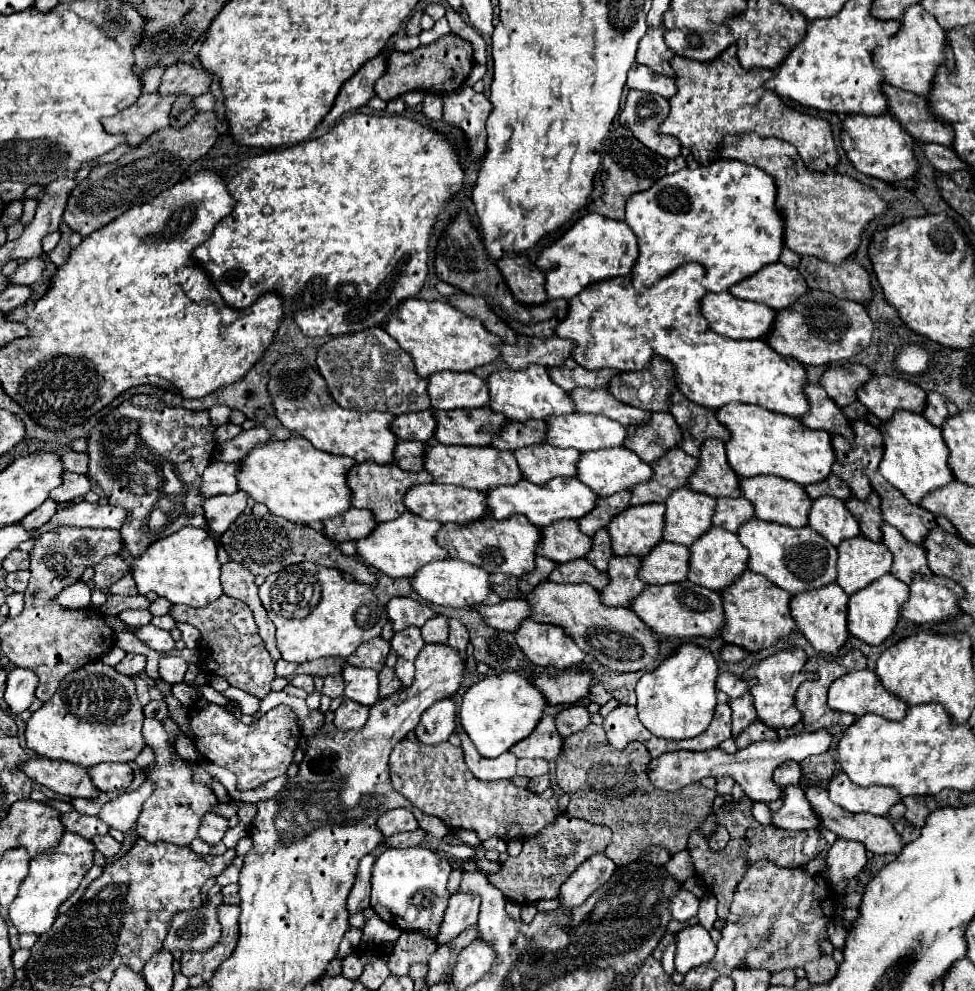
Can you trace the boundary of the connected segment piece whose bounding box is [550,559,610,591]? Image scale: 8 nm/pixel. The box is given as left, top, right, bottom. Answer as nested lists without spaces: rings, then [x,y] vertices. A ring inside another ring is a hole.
[[[576,559],[576,561],[568,561],[566,565],[558,565],[552,571],[550,581],[554,581],[554,583],[588,583],[594,589],[602,591],[610,579],[606,573],[592,567],[586,559]]]

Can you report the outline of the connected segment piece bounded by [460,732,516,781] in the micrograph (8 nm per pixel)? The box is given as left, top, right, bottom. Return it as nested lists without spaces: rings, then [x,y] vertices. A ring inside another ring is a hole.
[[[465,732],[460,733],[460,739],[461,747],[464,749],[464,761],[476,779],[496,781],[496,779],[512,779],[516,775],[516,757],[510,751],[496,759],[484,759]]]

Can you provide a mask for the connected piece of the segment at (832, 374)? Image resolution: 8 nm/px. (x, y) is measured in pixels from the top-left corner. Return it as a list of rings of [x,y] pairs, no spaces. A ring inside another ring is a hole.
[[[844,363],[844,365],[830,367],[820,377],[820,385],[826,389],[828,397],[832,397],[832,401],[838,407],[846,407],[856,401],[856,391],[864,383],[868,383],[870,377],[872,377],[872,371],[866,365]]]

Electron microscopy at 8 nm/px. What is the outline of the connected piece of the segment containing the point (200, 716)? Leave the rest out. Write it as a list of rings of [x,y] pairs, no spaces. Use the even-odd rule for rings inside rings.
[[[198,701],[188,711],[192,719],[192,729],[196,735],[198,753],[218,765],[230,769],[238,777],[238,791],[258,789],[266,781],[272,781],[278,775],[284,775],[288,765],[294,761],[294,751],[298,749],[300,729],[296,721],[296,713],[286,705],[278,705],[270,709],[260,721],[244,725],[234,713],[226,711],[222,705]]]

